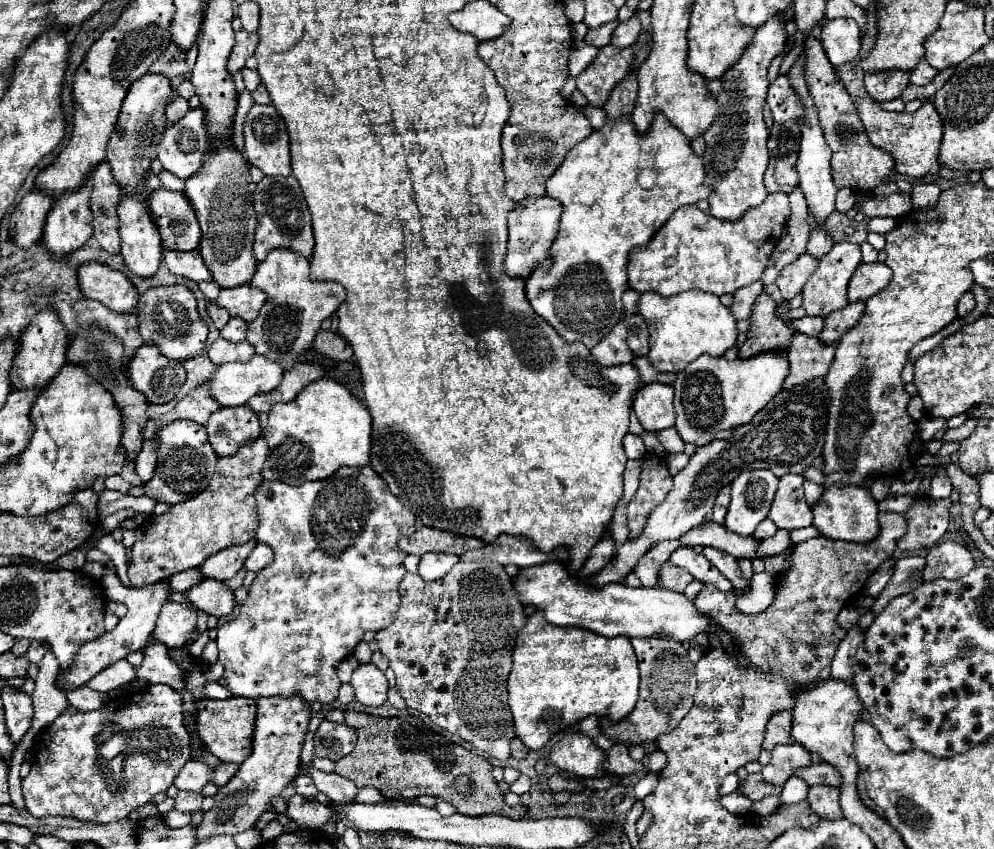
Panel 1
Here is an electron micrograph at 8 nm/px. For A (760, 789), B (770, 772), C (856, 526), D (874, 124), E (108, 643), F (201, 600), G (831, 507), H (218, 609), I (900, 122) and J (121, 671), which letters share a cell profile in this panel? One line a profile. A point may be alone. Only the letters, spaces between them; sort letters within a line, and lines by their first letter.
A
B
C G
D I
E
F H
J

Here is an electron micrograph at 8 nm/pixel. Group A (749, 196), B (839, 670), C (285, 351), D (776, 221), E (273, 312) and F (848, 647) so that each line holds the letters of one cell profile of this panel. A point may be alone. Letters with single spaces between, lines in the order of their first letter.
A
B F
C E
D

